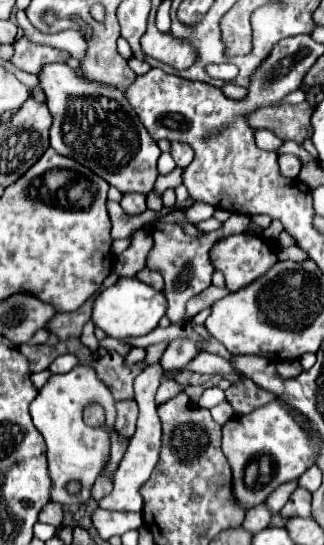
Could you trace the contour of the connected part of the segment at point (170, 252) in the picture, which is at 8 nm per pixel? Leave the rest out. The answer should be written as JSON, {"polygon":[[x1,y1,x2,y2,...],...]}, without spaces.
{"polygon":[[235,214,229,216,229,220,223,222,223,226,215,232,205,232,199,236,189,236,181,226,177,224,157,224,153,228,153,248,149,252,147,258,147,268,157,270,163,280,165,280,165,298,167,298,167,318,171,322,181,322,183,314,185,314,185,304,191,296,195,296,197,292,205,290,211,284,211,274,213,274,213,266,209,262,209,250,211,246,221,238,221,236,231,236,231,234,239,234,245,232,249,226,249,216,245,214]]}

